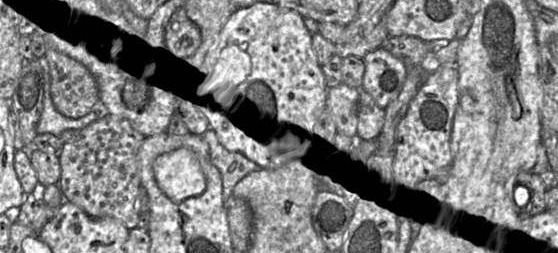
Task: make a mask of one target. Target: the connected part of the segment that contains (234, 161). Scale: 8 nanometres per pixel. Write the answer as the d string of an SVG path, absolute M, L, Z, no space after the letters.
M210 128L201 136L208 144L211 163L221 174L224 203L232 195L234 186L247 174L254 170L275 167L264 166L239 152L227 150L219 142L215 132Z

